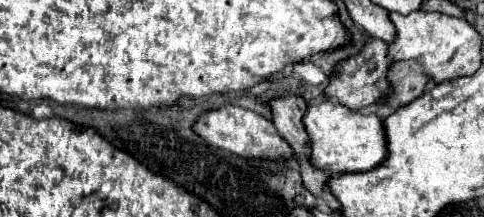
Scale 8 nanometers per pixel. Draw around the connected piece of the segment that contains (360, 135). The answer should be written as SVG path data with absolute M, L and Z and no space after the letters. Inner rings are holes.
M340 103L310 105L304 115L304 127L310 137L310 163L326 175L342 175L350 171L370 171L386 157L386 137L378 115L354 113Z

